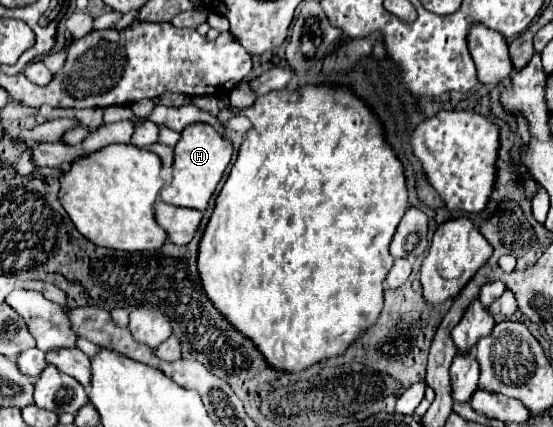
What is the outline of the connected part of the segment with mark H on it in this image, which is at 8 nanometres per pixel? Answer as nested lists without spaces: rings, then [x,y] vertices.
[[[191,124],[181,132],[181,140],[175,146],[175,162],[173,162],[173,182],[161,190],[161,200],[173,206],[185,206],[195,210],[205,210],[227,164],[231,162],[233,144],[225,136],[221,136],[209,124]]]

